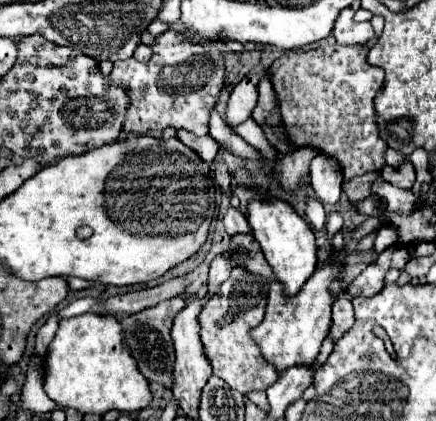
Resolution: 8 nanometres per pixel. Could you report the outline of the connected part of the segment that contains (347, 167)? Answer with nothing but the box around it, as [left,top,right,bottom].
[268,44,388,180]

